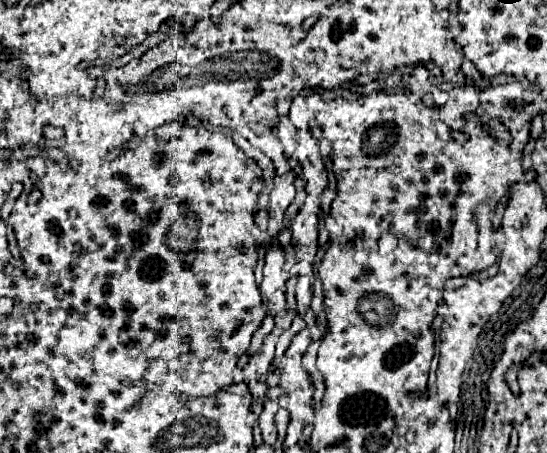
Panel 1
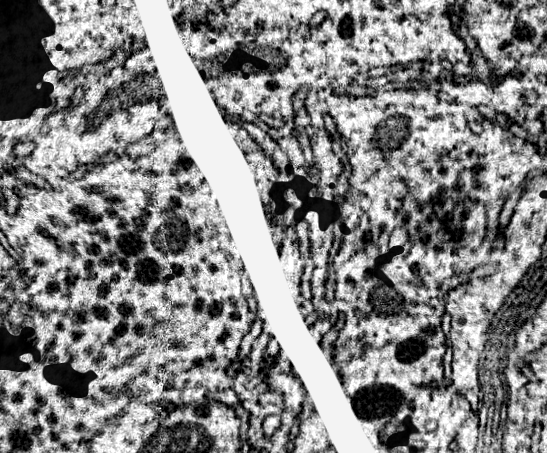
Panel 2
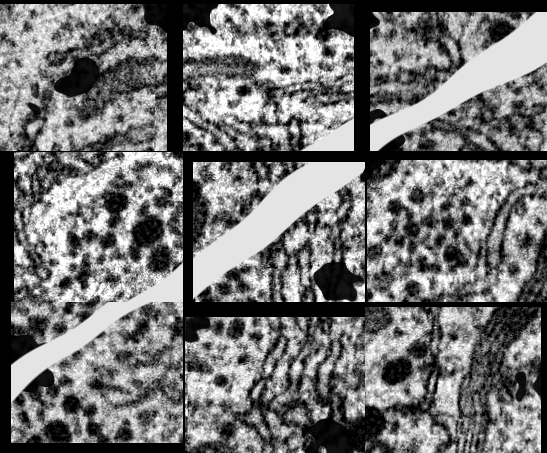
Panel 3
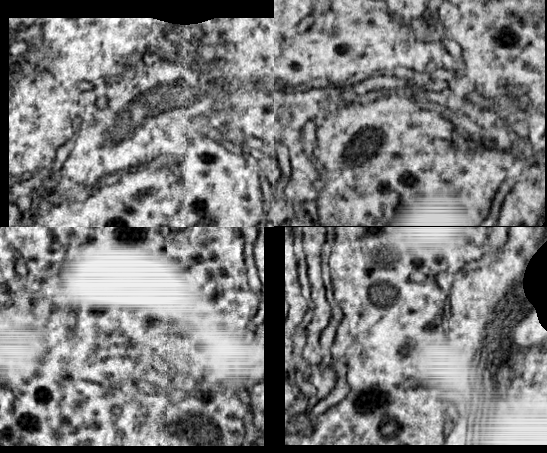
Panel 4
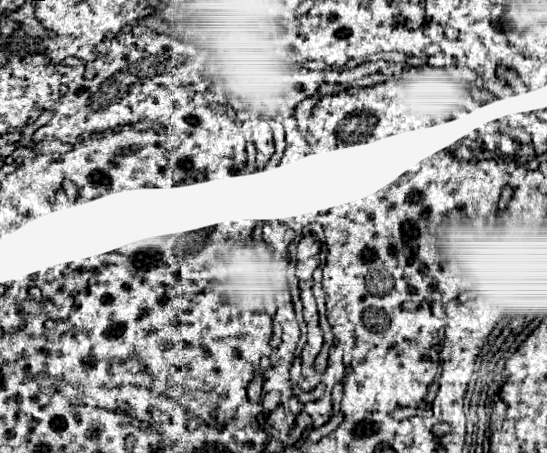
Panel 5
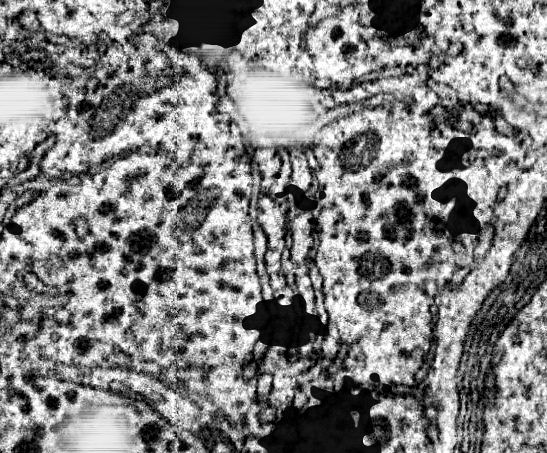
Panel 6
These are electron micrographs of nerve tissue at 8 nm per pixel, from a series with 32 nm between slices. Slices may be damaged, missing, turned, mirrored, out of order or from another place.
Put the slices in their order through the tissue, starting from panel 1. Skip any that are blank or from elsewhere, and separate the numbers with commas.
1, 2, 3, 4, 5, 6

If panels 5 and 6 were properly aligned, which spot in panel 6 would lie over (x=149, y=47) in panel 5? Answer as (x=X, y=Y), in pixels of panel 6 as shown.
(x=153, y=59)

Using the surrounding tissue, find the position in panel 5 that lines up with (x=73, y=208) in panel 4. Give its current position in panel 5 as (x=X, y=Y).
(x=56, y=158)

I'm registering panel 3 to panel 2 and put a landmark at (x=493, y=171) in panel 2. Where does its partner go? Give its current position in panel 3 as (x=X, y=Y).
(x=480, y=190)

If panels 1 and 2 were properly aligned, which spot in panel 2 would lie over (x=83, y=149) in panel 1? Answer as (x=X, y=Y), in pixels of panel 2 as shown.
(x=51, y=165)

